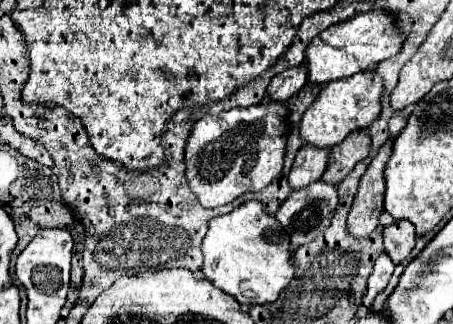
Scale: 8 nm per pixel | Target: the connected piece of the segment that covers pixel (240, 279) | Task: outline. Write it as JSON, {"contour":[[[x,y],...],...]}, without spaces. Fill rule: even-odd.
{"contour":[[[248,200],[230,214],[210,220],[208,234],[202,242],[204,268],[202,274],[220,290],[236,298],[244,306],[276,302],[280,292],[290,286],[296,276],[290,250],[290,234],[280,222],[266,214],[262,202]]]}

